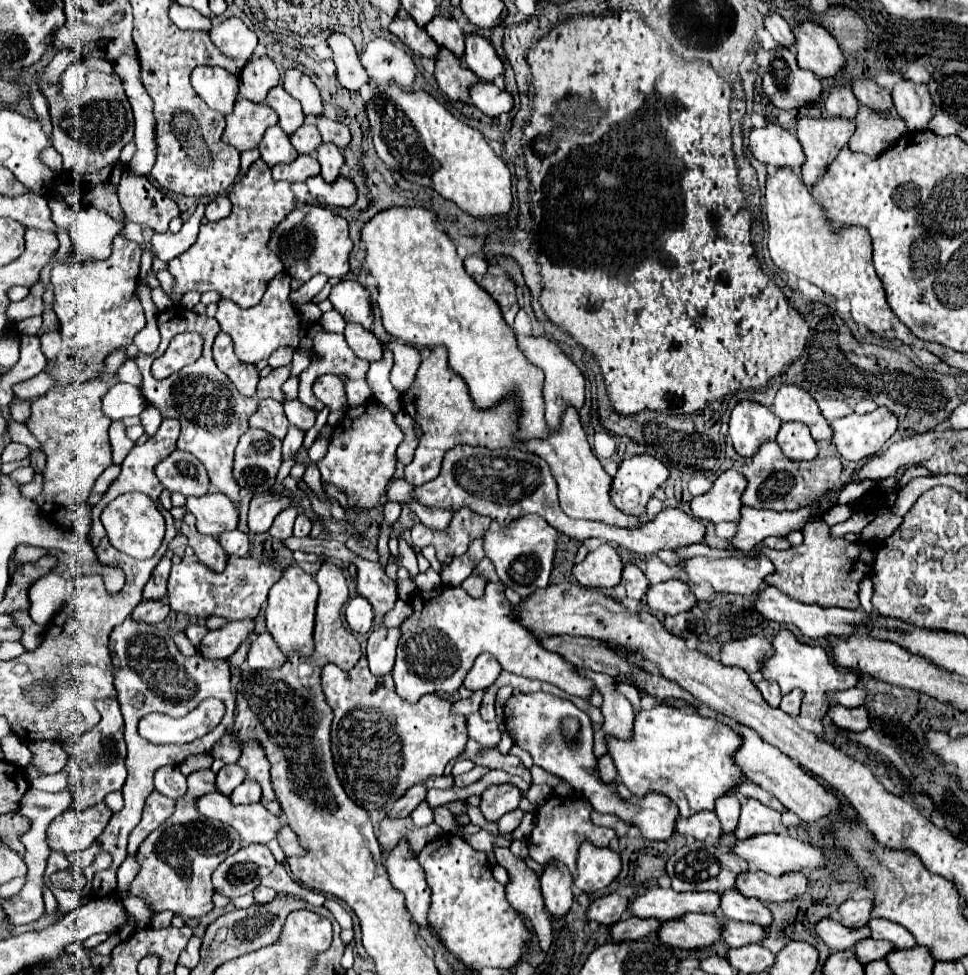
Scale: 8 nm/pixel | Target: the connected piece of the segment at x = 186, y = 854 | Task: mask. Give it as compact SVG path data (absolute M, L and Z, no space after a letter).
M211 769L191 773L187 777L187 793L177 799L175 813L149 833L139 847L139 873L131 881L129 893L143 899L153 913L173 911L181 917L201 917L213 909L211 873L221 861L241 849L241 837L233 827L207 819L197 811L197 799L215 791L215 773Z

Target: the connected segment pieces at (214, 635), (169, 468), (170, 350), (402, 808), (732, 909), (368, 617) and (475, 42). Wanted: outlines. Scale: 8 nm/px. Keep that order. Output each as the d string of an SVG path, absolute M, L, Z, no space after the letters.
M253 619L231 621L221 629L209 631L201 641L199 653L207 659L227 659L229 655L233 655L237 651L237 647L241 643L245 643L249 639L253 629L255 629Z
M175 451L167 459L163 459L155 469L161 485L167 491L177 491L185 497L201 497L209 491L209 477L207 469L203 469L203 463L187 453L187 451Z
M181 333L171 339L162 356L154 360L151 373L157 379L169 377L185 365L197 361L203 351L203 337L199 333Z
M419 783L419 785L415 785L415 787L411 787L411 789L395 803L395 807L389 811L389 815L393 815L393 817L411 815L413 809L415 809L425 797L427 797L427 787L425 787L423 783Z
M735 889L723 893L721 909L723 909L723 913L725 913L729 919L733 919L733 921L755 923L755 925L761 925L761 927L765 927L765 929L769 929L771 923L773 923L771 911L769 911L759 899L743 897L743 895L741 895L739 891L735 891Z
M353 597L345 605L345 619L355 633L369 633L373 627L373 609L365 597Z
M469 35L465 39L465 63L485 83L493 83L495 77L505 73L503 63L491 43L479 35Z

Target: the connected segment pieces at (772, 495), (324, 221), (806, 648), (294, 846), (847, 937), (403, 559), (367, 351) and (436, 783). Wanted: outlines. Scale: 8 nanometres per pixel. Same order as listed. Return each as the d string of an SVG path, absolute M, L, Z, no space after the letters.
M775 441L761 445L755 457L747 459L743 465L743 475L747 479L747 489L741 497L743 505L757 509L773 509L773 511L793 511L811 505L819 495L829 489L839 487L841 483L841 461L837 457L827 459L811 459L811 461L793 461L785 457Z
M297 205L295 211L275 229L271 237L271 251L279 253L285 271L293 279L309 281L313 275L323 273L327 277L343 277L349 271L349 253L353 241L349 237L349 227L343 217L327 207L317 205Z
M783 629L775 635L773 649L775 651L773 651L771 659L765 663L761 675L767 681L777 681L783 693L789 693L795 687L803 689L805 697L803 697L803 703L801 703L801 717L811 717L811 719L817 719L817 721L823 719L827 709L829 709L829 693L851 689L859 681L857 671L849 671L849 669L841 669L841 667L837 669L823 647L817 647L817 645L811 647L811 645L799 643L795 639L795 635L787 629Z
M285 825L281 829L281 833L277 833L277 841L279 841L279 845L281 845L281 849L285 851L287 857L301 857L305 853L305 849L299 845L295 831L289 825Z
M823 919L817 923L817 935L831 951L847 951L847 949L855 947L859 941L869 939L871 929L869 927L853 929L853 927L845 927L839 921Z
M399 539L399 551L401 551L401 555L399 555L399 563L411 573L411 579L415 579L417 573L419 573L415 551L413 551L411 545L407 545L403 539Z
M355 323L345 325L345 339L347 339L347 343L353 349L353 353L359 359L365 359L365 361L379 361L379 359L383 359L381 343L377 341L377 337L371 331L363 329L361 325L355 325Z
M441 775L441 777L429 777L427 781L425 781L425 785L429 787L429 789L447 789L447 787L453 787L455 783L453 783L453 777L451 775Z

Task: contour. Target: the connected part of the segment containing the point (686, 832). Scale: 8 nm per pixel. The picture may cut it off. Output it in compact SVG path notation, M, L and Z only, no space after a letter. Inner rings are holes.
M695 813L695 817L689 819L679 819L677 821L677 833L683 837L693 837L697 841L705 841L707 837L719 839L721 837L721 825L717 815L711 813Z

